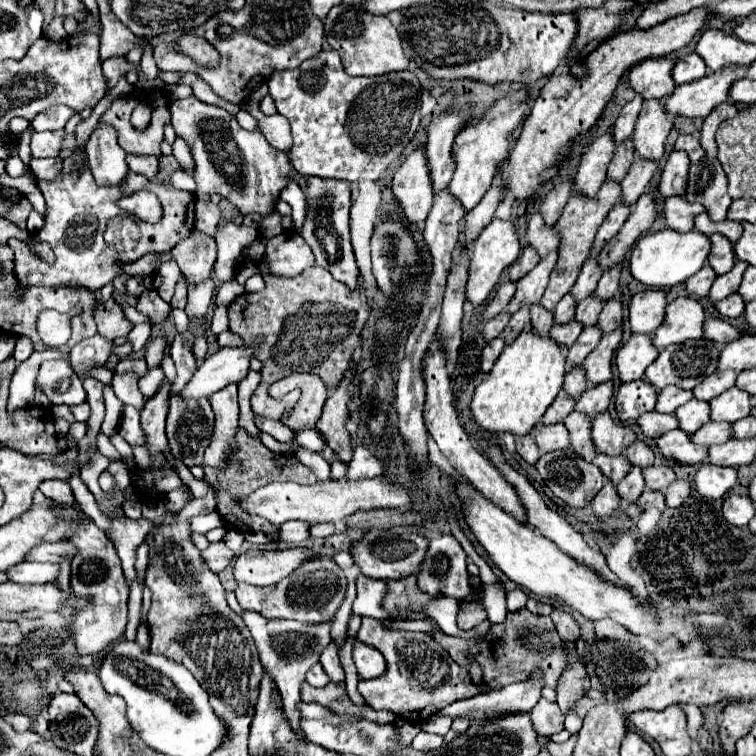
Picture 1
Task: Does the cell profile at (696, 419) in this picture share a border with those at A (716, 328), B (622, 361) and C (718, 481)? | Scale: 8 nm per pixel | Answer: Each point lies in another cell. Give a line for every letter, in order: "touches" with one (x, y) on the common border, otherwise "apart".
A: apart
B: apart
C: apart

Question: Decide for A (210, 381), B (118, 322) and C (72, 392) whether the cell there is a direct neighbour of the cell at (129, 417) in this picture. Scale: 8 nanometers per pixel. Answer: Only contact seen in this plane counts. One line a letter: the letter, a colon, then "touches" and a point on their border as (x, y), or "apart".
A: apart
B: apart
C: apart

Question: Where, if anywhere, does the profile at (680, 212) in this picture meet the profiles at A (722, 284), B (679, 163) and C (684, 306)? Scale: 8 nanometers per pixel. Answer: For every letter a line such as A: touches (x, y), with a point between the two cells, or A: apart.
A: apart
B: touches (675, 195)
C: apart

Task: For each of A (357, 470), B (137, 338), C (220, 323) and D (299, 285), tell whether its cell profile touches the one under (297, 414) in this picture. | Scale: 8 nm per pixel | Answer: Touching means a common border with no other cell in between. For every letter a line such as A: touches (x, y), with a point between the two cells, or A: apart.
A: apart
B: apart
C: apart
D: touches (291, 373)

